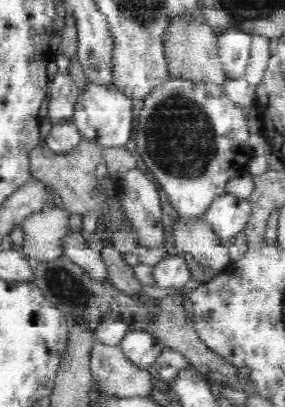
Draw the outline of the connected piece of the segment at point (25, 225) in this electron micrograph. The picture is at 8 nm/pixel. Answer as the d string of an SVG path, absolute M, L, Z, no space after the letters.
M57 198L55 205L27 213L19 224L24 231L20 251L39 261L51 261L64 255L66 237L72 234L70 219L73 213Z

